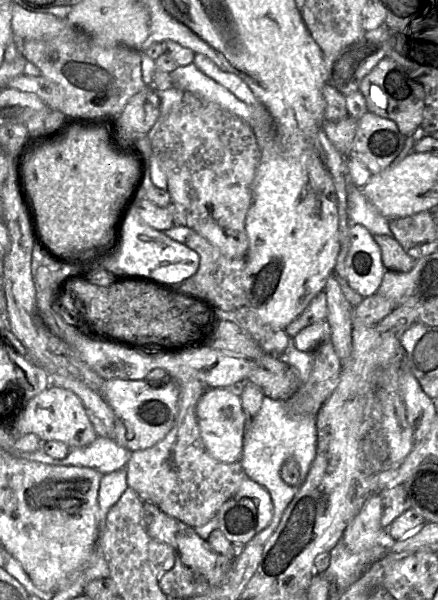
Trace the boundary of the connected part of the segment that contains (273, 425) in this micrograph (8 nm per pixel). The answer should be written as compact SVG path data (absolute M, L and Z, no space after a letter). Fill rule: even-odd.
M264 396L259 412L252 419L249 425L247 425L246 419L246 432L243 455L239 462L241 463L247 477L251 478L253 481L257 482L258 484L262 485L268 490L273 503L273 509L276 509L277 505L277 511L272 525L267 526L264 530L258 533L252 540L253 543L265 545L270 536L278 527L284 511L297 494L297 489L302 484L304 484L308 477L309 470L316 458L317 439L318 439L317 414L294 416L290 414L288 408L286 408L286 401L274 400L270 397ZM288 458L294 458L299 465L299 470L301 473L300 475L301 482L299 487L290 486L286 484L281 478L280 475L281 467L285 460Z

